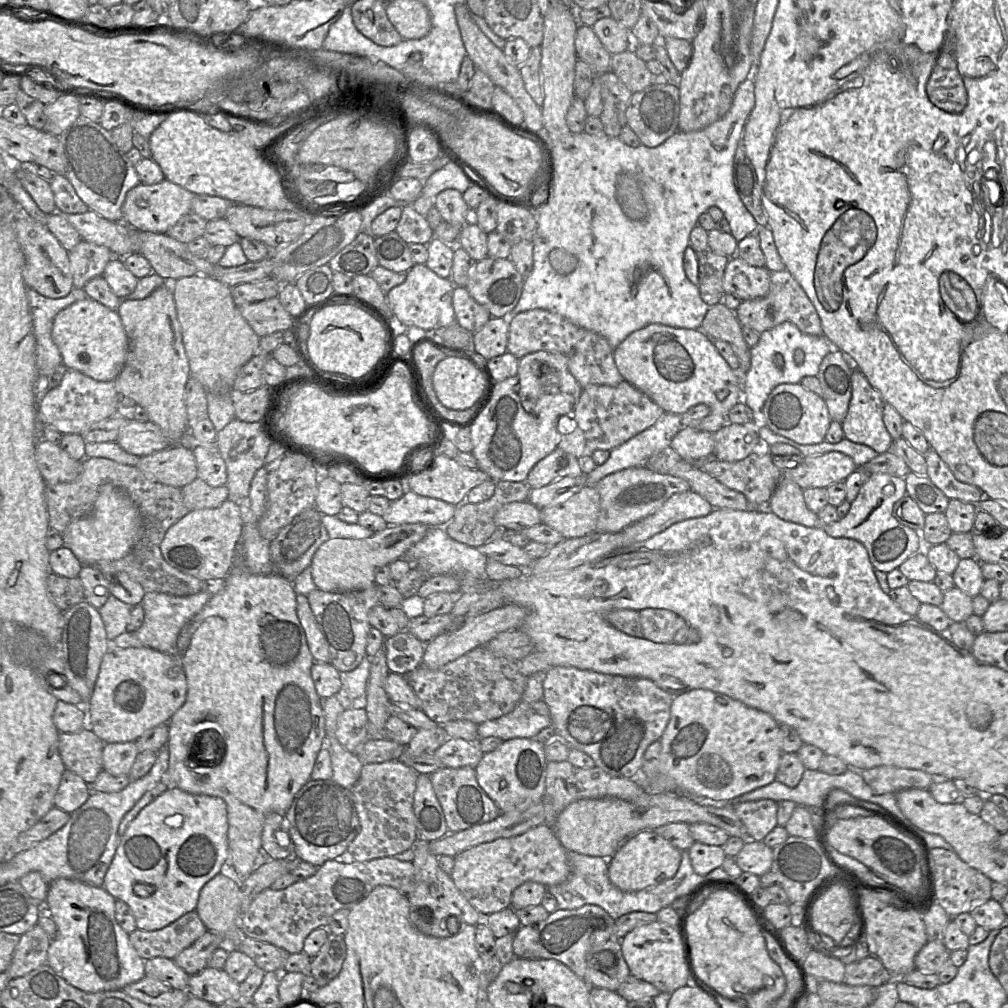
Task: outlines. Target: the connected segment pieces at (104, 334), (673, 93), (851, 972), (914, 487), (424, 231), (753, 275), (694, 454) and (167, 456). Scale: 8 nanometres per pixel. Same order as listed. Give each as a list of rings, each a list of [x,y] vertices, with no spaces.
[[[92,298],[76,301],[54,318],[52,338],[67,370],[77,370],[97,381],[115,381],[128,352],[128,338],[116,311]]]
[[[676,83],[651,84],[644,90],[632,93],[625,112],[626,125],[646,147],[657,147],[678,131],[679,120],[679,88]]]
[[[869,956],[845,965],[843,983],[850,986],[878,987],[893,979],[893,974],[885,968],[876,956]]]
[[[910,471],[904,479],[906,494],[916,502],[925,515],[946,511],[950,499],[931,482],[928,476],[917,475]]]
[[[411,205],[402,208],[395,232],[407,244],[427,245],[434,238],[434,230],[428,225],[425,216],[417,213]]]
[[[738,256],[729,258],[723,276],[725,294],[743,300],[753,300],[767,295],[771,272],[764,267],[754,267]]]
[[[682,427],[673,438],[670,451],[681,459],[702,462],[713,456],[715,441],[713,433],[695,427]]]
[[[179,444],[140,457],[136,467],[151,481],[177,488],[197,478],[197,464],[192,450]]]

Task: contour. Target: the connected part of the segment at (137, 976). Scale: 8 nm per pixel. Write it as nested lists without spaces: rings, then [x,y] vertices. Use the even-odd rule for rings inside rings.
[[[59,878],[52,881],[48,886],[47,897],[45,900],[45,906],[43,906],[43,913],[46,912],[57,926],[57,934],[54,939],[51,940],[46,964],[50,966],[53,971],[63,978],[71,986],[78,988],[87,993],[96,993],[102,991],[122,990],[126,985],[134,983],[142,979],[146,974],[144,970],[144,960],[137,954],[134,947],[129,940],[129,934],[127,934],[121,926],[118,924],[115,917],[115,904],[116,899],[110,895],[103,886],[92,886],[77,880],[71,880],[67,878]]]

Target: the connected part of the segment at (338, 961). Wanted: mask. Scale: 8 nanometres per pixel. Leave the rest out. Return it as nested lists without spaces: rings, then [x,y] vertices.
[[[328,934],[327,940],[319,953],[312,958],[310,974],[319,987],[326,986],[341,971],[346,957],[344,935]]]

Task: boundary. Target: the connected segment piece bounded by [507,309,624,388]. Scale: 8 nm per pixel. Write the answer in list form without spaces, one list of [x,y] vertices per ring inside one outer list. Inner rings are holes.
[[[533,309],[508,318],[508,325],[507,351],[518,359],[537,351],[561,353],[569,359],[569,371],[582,388],[591,385],[616,386],[624,380],[616,366],[614,349],[608,340],[598,333],[575,325],[559,314]]]

